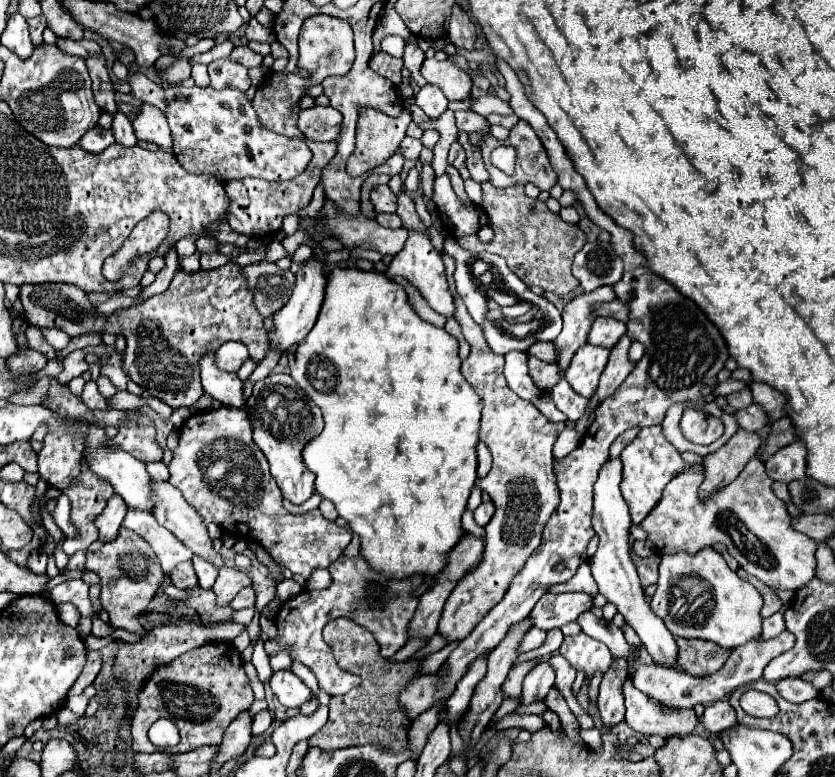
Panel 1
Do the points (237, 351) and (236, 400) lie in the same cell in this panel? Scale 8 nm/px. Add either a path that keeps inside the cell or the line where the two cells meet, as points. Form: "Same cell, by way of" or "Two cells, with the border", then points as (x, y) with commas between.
Two cells, with the border (215, 351), (216, 361), (219, 365), (219, 368), (225, 369), (227, 372), (237, 373)

